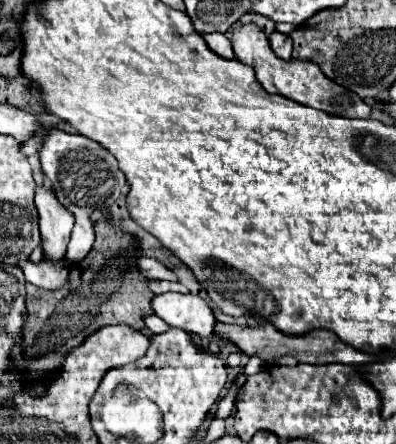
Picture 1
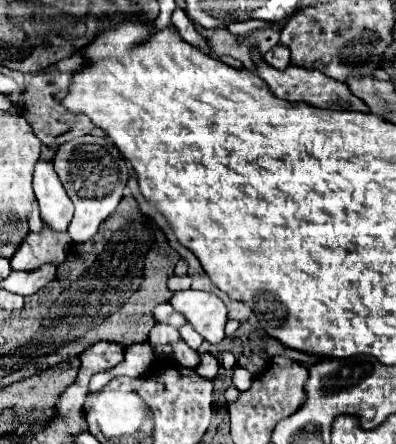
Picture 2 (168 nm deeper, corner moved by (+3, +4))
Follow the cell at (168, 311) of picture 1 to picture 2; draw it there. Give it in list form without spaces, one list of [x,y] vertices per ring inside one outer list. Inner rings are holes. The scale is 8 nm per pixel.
[[[177,291],[171,305],[185,315],[185,319],[195,327],[195,331],[209,343],[219,343],[225,337],[227,307],[215,295],[207,291]]]

